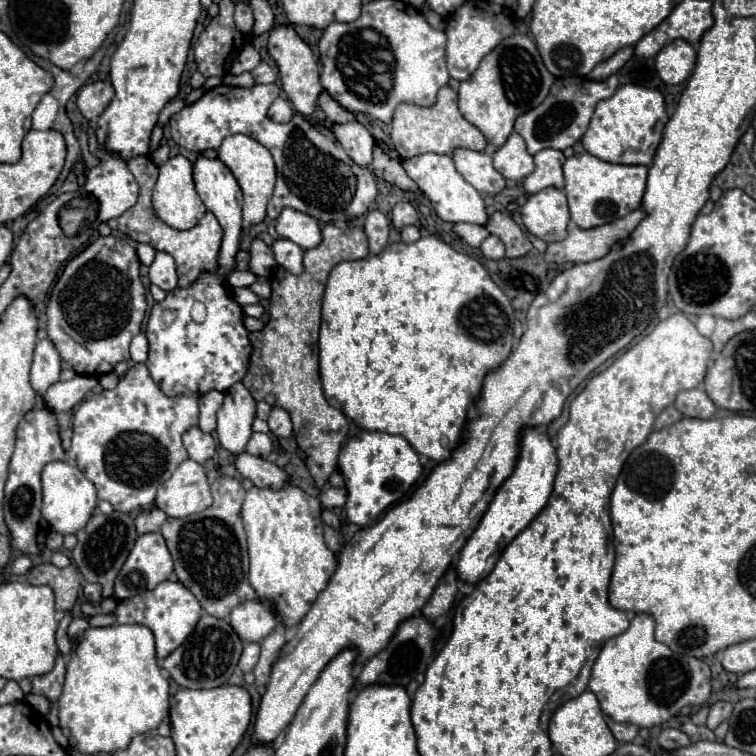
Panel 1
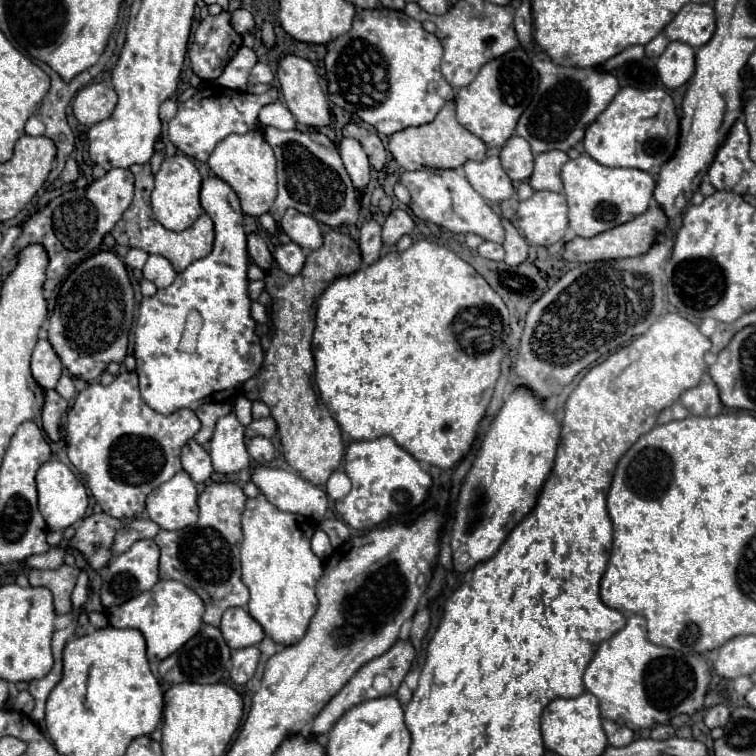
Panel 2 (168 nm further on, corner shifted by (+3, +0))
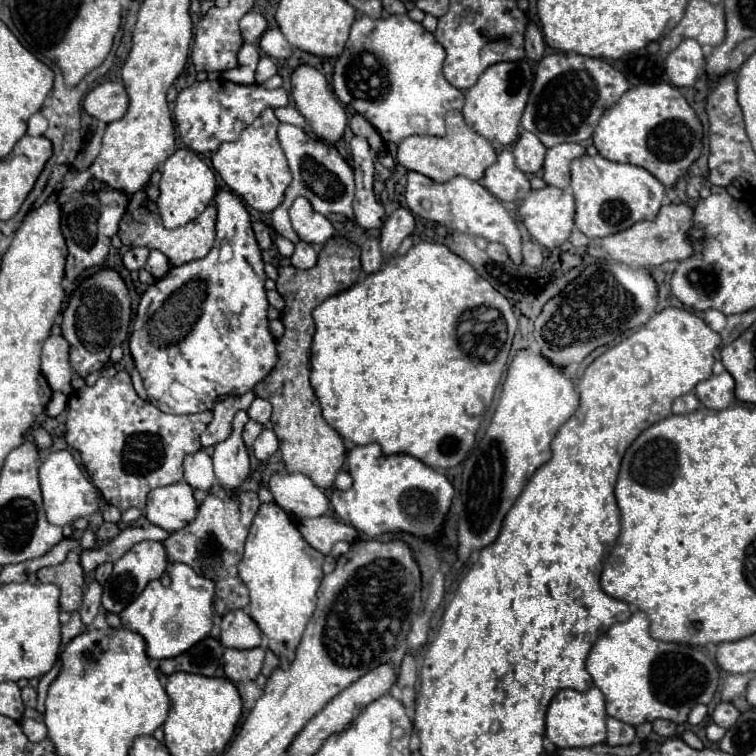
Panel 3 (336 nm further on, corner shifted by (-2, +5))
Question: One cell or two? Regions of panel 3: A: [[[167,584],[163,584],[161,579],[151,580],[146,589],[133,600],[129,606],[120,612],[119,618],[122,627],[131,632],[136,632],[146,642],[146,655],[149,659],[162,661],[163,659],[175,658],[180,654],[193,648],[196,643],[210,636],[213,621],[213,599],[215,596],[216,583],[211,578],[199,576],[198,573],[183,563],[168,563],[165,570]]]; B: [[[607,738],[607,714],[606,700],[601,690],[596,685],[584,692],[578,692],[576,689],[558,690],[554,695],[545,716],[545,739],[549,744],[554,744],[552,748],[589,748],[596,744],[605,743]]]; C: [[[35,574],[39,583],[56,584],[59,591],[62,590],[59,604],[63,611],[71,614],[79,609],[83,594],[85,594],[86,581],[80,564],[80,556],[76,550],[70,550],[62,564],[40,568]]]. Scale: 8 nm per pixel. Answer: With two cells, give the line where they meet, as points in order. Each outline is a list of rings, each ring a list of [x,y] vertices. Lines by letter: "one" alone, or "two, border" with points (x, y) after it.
A: one
B: one
C: one

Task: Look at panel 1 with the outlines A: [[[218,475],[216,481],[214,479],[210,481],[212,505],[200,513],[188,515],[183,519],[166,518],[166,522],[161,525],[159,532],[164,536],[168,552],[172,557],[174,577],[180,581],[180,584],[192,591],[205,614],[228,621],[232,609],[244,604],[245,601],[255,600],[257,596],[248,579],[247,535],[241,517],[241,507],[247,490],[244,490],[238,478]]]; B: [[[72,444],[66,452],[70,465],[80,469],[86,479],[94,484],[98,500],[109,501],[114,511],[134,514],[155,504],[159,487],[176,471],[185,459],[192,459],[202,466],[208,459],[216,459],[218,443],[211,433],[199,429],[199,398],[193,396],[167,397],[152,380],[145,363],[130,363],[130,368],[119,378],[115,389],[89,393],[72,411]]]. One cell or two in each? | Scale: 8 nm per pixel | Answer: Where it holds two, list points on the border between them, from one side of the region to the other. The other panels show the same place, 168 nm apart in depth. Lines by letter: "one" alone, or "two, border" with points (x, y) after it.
A: one
B: two, border (196, 426), (191, 426), (182, 436), (183, 447), (189, 457)

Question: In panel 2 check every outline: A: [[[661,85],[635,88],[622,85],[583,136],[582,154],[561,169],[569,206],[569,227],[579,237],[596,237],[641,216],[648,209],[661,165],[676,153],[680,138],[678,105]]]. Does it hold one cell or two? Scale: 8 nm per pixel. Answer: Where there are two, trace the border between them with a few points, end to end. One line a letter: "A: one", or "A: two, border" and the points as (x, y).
A: two, border (582, 153), (590, 155), (607, 166), (640, 168), (655, 176)

